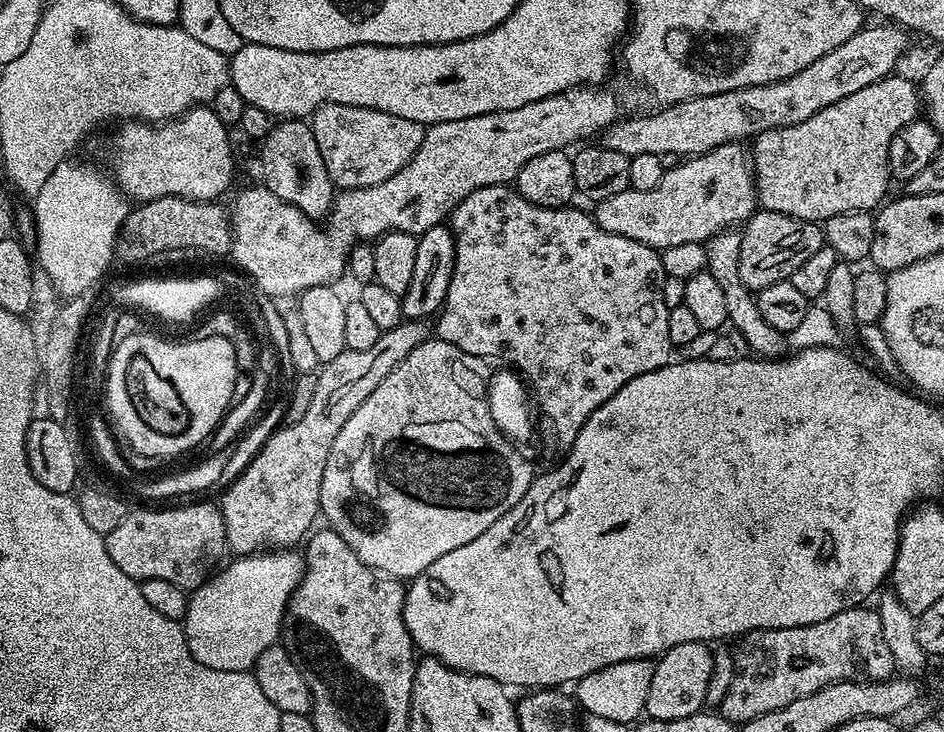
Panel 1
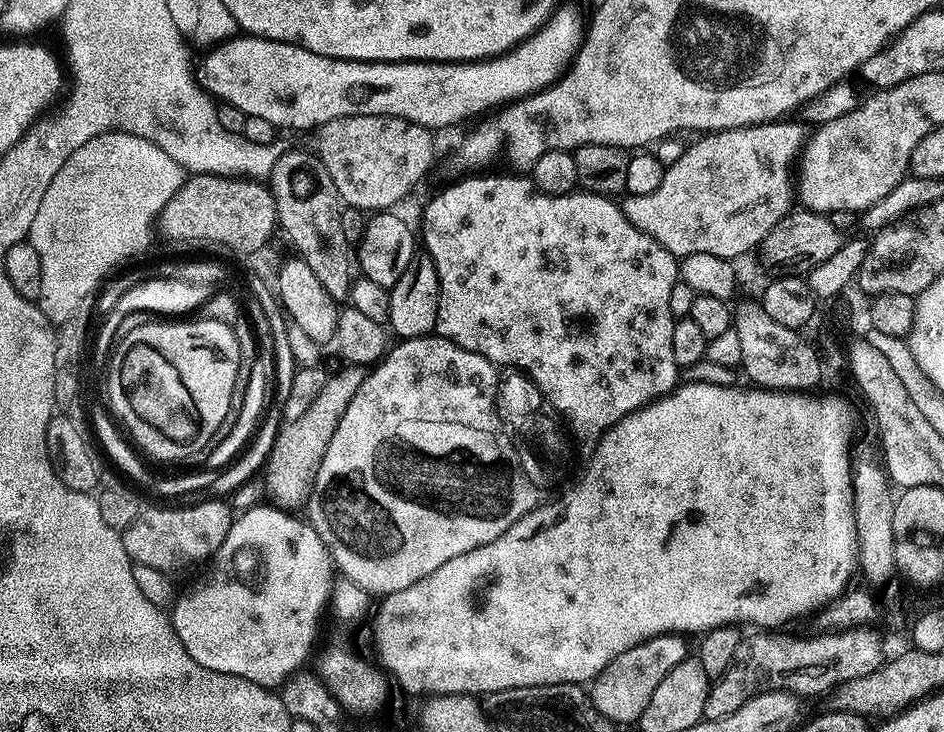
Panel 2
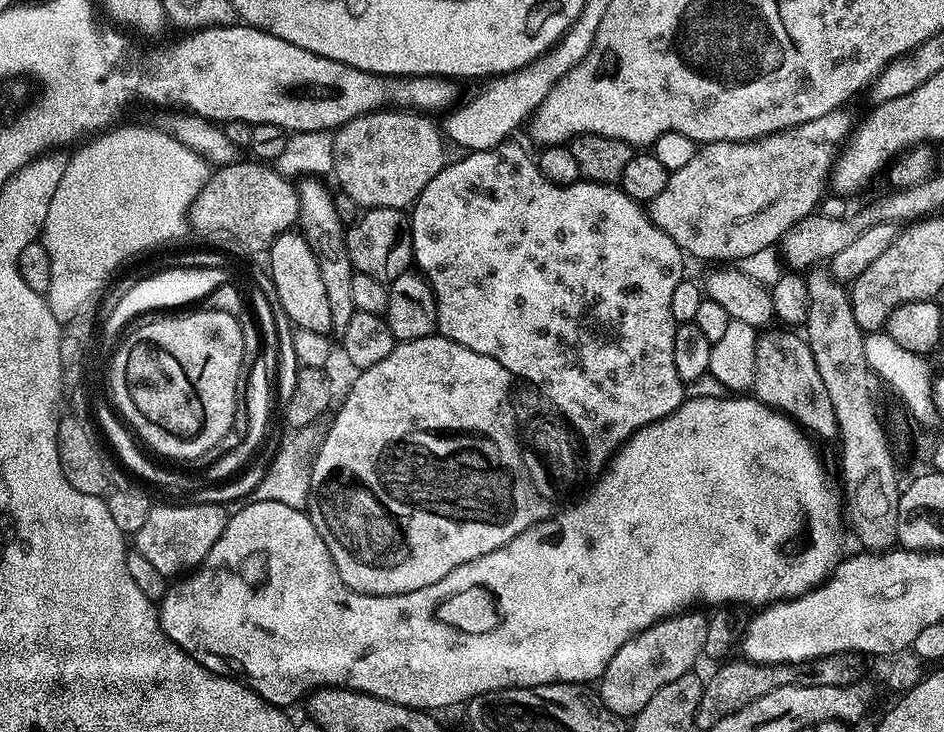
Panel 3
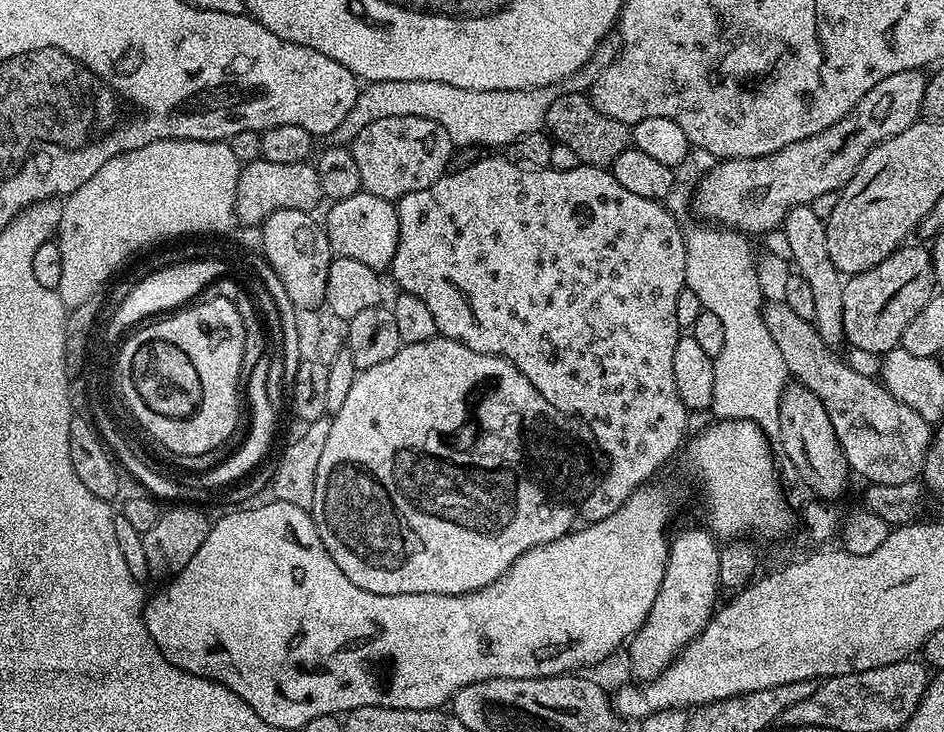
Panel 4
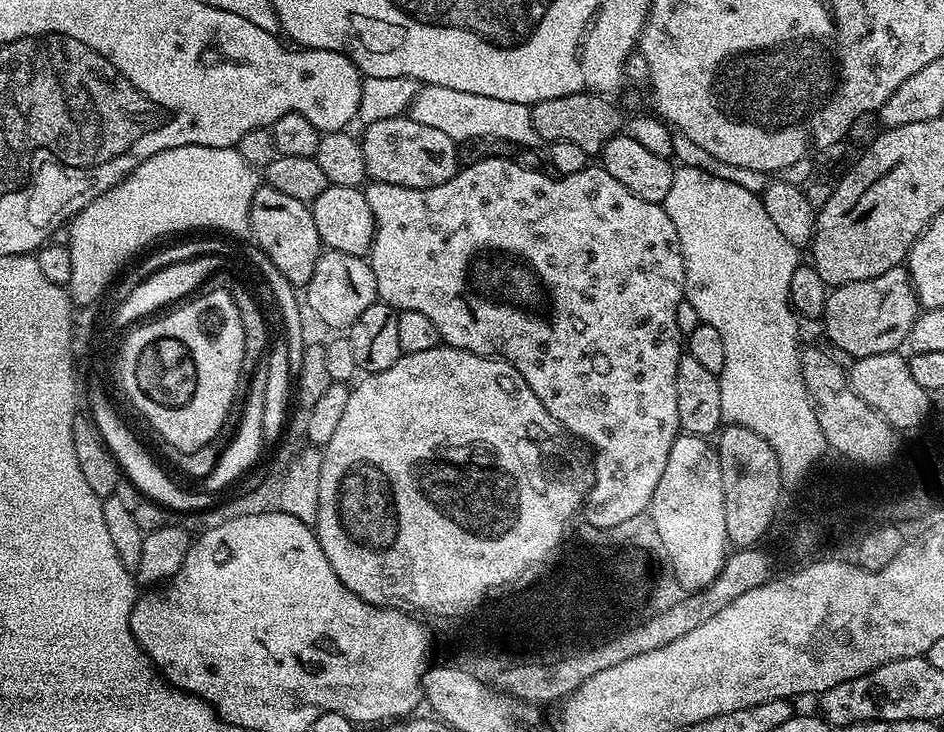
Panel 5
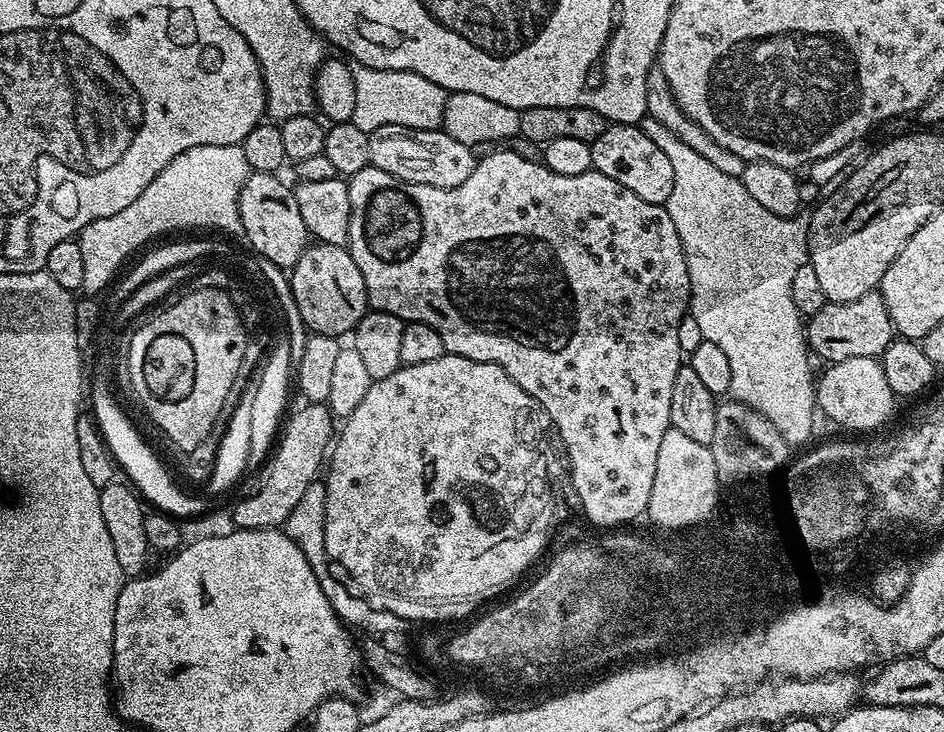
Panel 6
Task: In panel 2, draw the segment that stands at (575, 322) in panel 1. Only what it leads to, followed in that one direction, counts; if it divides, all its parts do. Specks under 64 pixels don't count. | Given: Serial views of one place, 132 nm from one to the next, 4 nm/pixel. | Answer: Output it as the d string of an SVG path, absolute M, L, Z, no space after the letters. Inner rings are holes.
M492 174L464 178L468 180L460 180L457 184L450 185L424 208L422 244L423 247L424 244L428 247L425 248L427 255L431 256L436 264L440 282L435 335L486 358L491 364L502 364L506 368L525 373L540 389L541 397L556 409L566 424L568 419L567 427L575 439L577 436L580 440L599 441L623 416L628 416L643 408L645 404L668 395L677 387L678 369L674 362L674 345L670 343L670 337L674 335L674 317L670 314L670 290L674 290L678 279L677 257L658 242L654 242L650 234L642 234L642 230L635 228L626 219L623 207L615 199L583 190L565 196L551 196L539 191L527 175L488 175Z

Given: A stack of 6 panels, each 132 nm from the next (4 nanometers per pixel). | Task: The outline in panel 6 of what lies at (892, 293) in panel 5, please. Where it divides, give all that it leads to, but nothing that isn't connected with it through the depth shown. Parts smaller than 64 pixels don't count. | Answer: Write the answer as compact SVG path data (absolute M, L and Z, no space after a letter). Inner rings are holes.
M879 291L867 292L862 298L845 304L825 303L818 314L814 314L806 324L806 339L809 349L816 352L824 362L835 362L846 358L863 356L883 357L892 345L894 329L892 319L884 305L884 298Z

